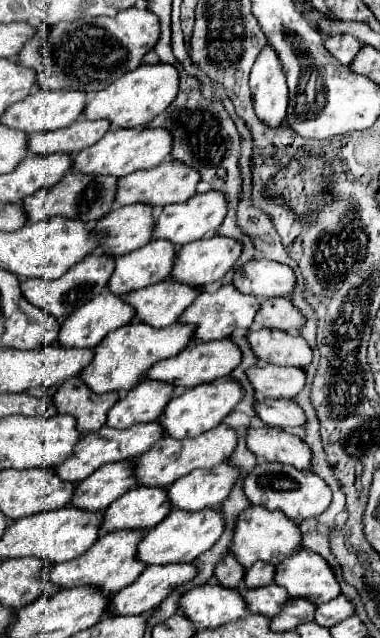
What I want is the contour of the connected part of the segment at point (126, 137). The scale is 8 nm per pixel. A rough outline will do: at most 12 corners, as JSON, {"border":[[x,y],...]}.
{"border":[[111,127],[73,169],[125,177],[171,153],[165,127]]}

